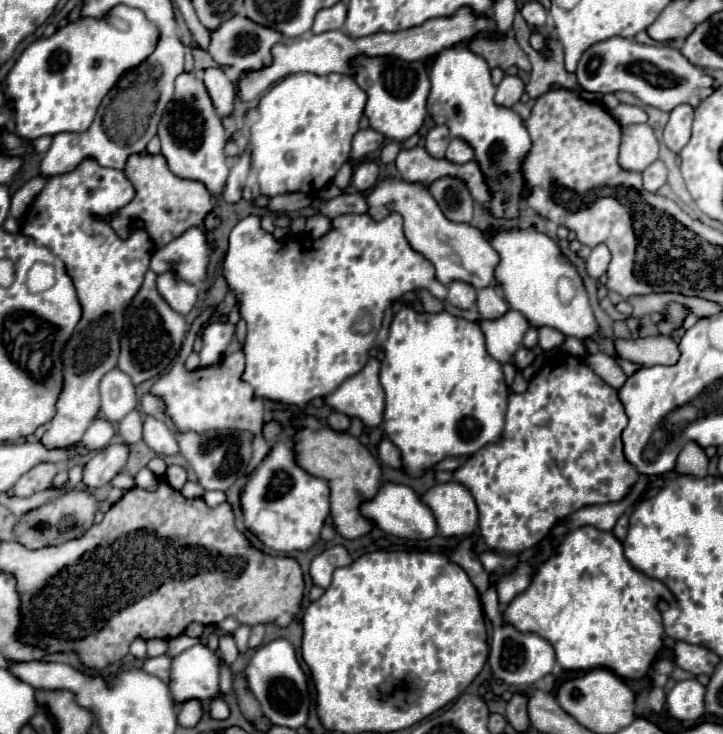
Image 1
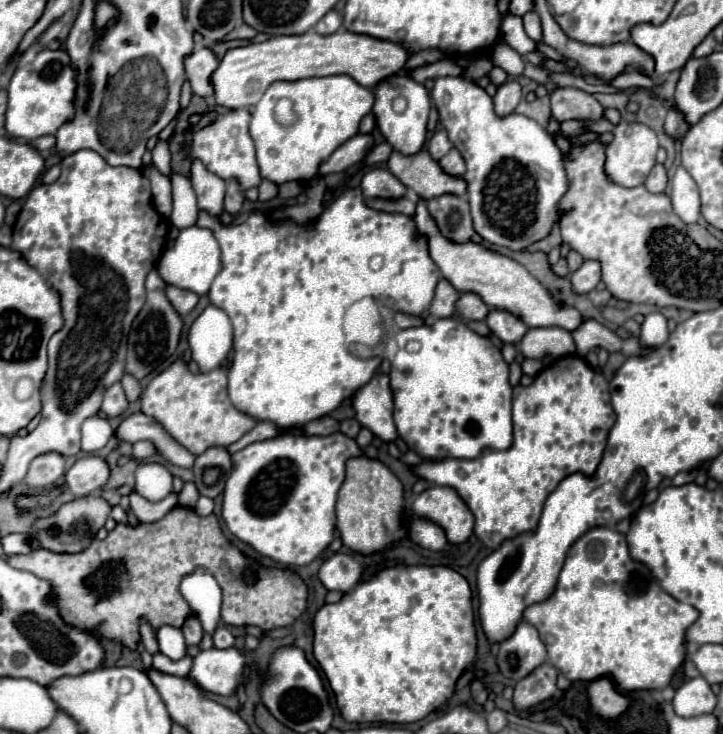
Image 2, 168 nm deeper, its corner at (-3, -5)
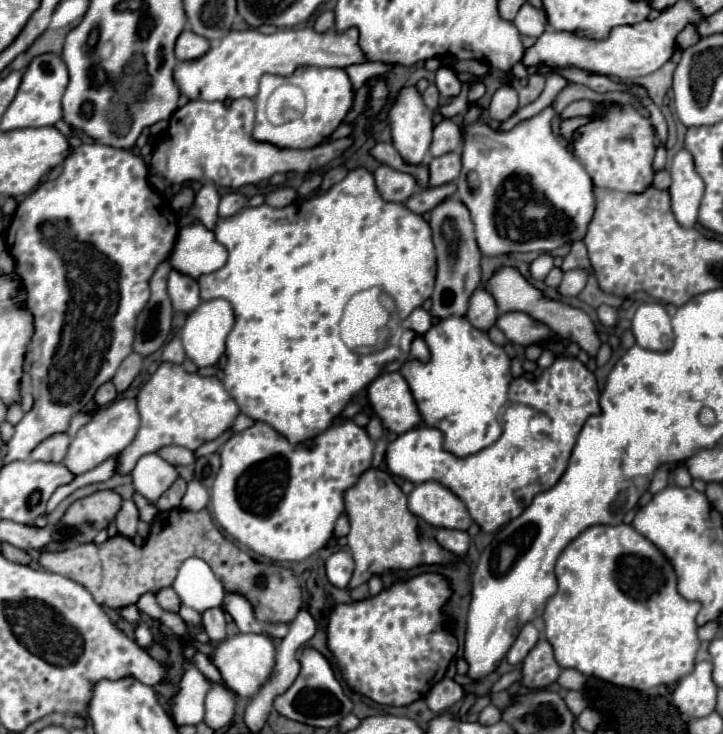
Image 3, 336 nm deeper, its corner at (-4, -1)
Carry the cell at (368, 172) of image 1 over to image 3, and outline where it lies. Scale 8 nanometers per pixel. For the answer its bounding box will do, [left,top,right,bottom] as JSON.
[375,165,417,203]

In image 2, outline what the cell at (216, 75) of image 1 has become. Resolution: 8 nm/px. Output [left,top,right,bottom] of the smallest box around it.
[184,47,218,97]

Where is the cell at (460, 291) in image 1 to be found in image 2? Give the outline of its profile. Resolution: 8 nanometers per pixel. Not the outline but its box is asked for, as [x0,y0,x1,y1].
[456,293,488,319]

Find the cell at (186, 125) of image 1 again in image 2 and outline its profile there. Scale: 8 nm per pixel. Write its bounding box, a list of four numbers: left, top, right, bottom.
[190,159,226,215]

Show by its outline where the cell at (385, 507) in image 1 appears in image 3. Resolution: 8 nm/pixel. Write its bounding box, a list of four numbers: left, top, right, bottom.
[437,529,471,555]

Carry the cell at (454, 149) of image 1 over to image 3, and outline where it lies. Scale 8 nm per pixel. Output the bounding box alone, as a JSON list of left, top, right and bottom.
[427,153,461,187]

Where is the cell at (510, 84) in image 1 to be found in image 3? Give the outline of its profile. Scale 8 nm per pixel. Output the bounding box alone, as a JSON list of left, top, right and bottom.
[489,85,517,121]

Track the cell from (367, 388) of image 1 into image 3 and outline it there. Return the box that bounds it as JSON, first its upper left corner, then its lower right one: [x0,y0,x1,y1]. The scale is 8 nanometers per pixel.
[367,371,421,435]

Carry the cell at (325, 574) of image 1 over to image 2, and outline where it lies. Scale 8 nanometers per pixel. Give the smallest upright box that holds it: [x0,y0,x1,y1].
[318,553,362,593]

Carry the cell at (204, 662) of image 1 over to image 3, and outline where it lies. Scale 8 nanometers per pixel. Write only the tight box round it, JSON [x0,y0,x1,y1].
[213,633,275,699]

